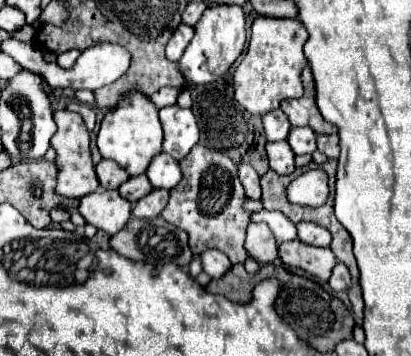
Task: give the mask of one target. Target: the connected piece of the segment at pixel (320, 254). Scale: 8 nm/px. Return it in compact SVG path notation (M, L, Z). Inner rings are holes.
M301 240L283 242L279 246L279 258L283 260L283 264L293 266L293 268L301 268L301 270L317 276L321 282L329 280L331 270L337 264L337 258L331 252L331 248L309 246Z

